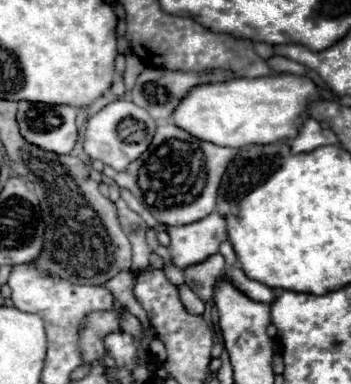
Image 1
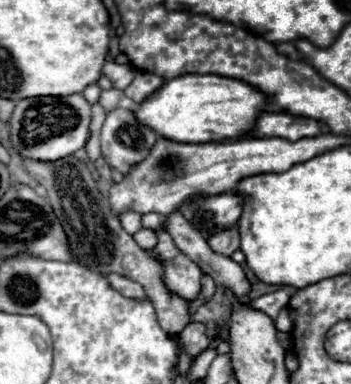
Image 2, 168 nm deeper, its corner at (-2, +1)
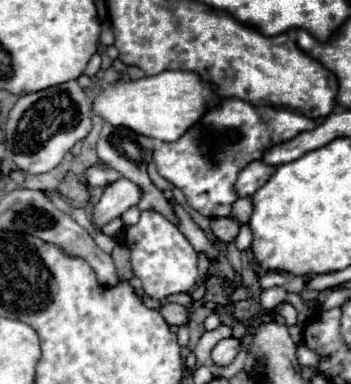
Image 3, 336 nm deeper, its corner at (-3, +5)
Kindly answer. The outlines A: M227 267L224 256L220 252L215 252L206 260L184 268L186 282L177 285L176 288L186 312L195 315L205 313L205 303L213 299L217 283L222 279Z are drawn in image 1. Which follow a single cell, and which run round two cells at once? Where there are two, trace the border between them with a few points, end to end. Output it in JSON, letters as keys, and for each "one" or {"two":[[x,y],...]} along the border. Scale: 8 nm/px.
{"A":{"two":[[185,284],[194,293],[204,303]]}}

